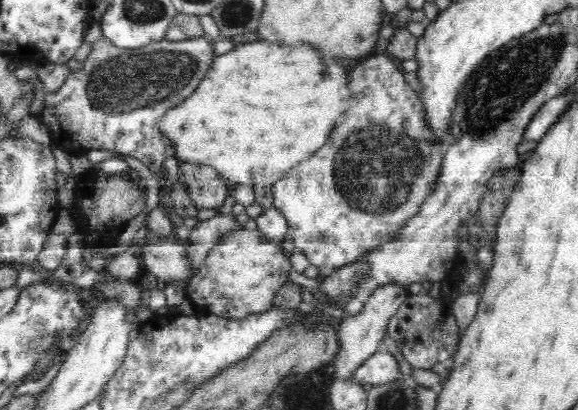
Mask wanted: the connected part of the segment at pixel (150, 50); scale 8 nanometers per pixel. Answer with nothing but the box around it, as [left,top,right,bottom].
[39,36,216,173]

